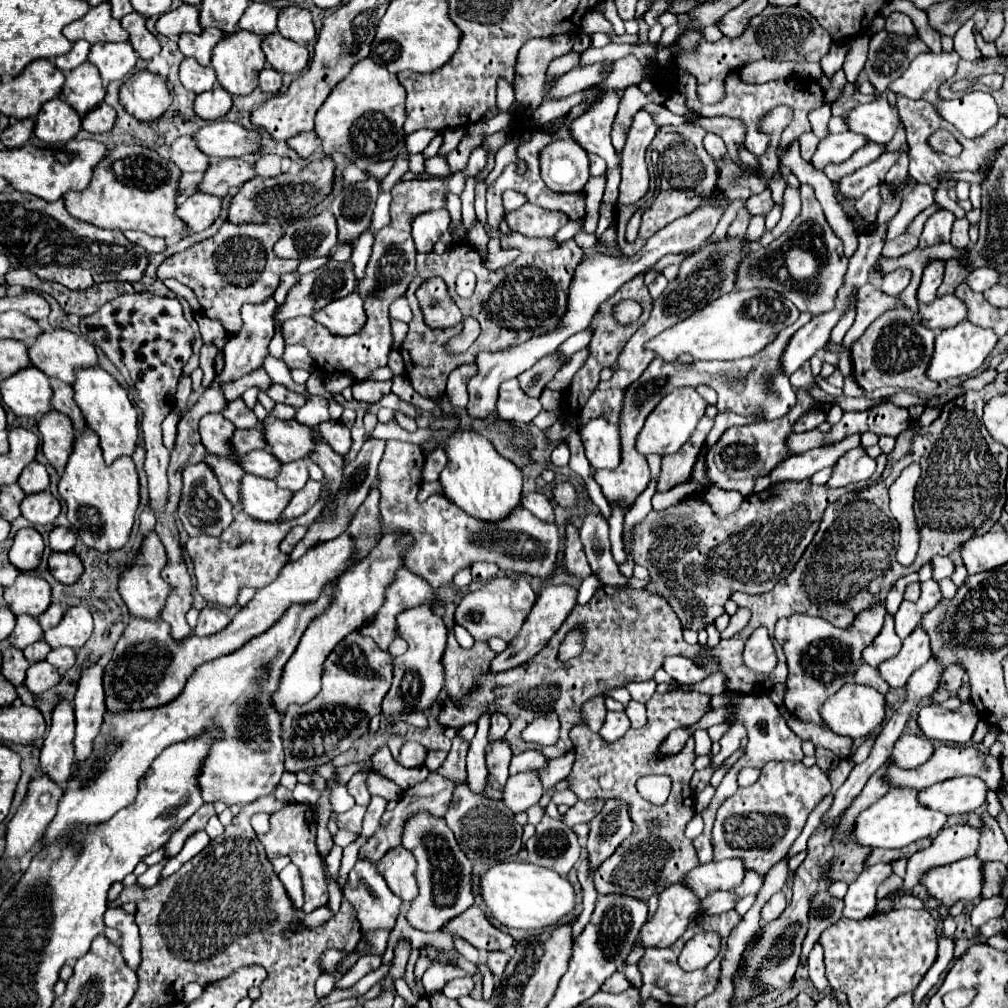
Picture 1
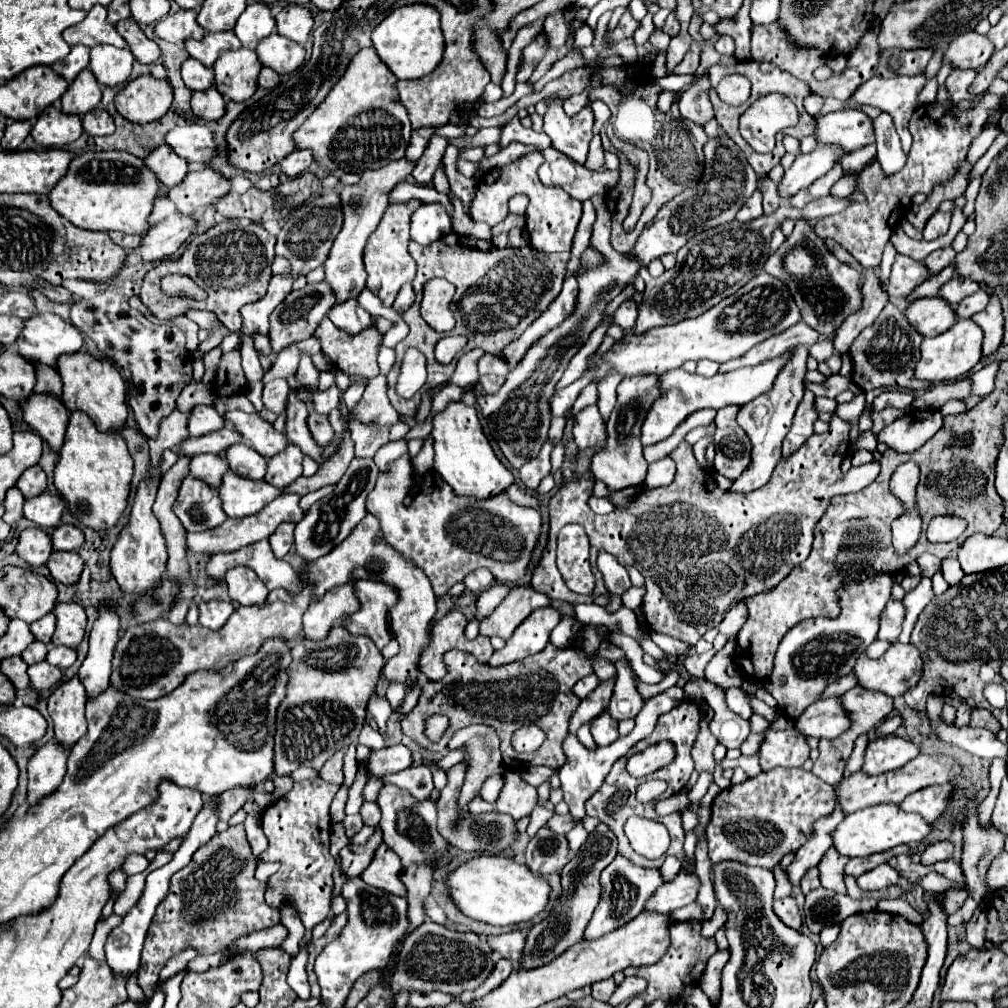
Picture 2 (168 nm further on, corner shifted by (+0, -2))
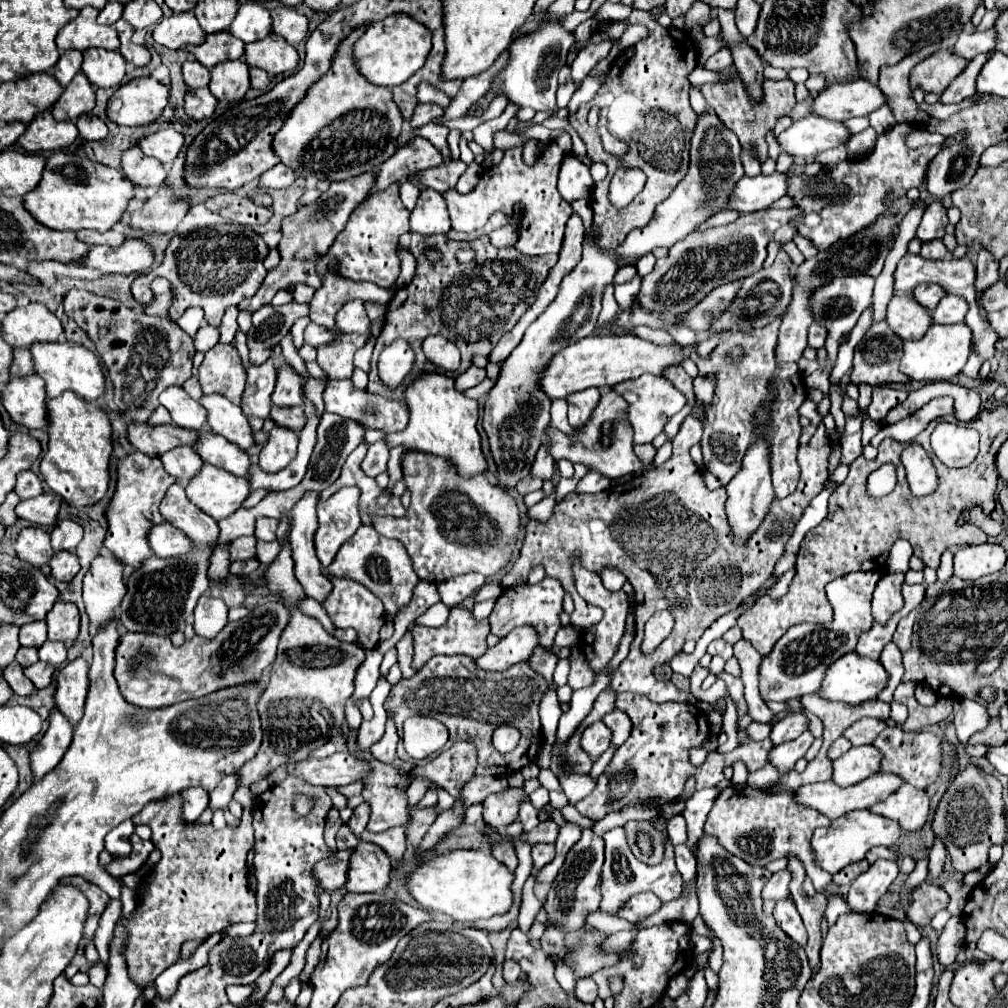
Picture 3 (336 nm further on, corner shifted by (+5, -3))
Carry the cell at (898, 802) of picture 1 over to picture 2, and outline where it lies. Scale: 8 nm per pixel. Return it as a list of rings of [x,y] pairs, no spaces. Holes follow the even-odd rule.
[[[878,804],[866,810],[858,810],[854,814],[848,814],[834,830],[832,844],[834,848],[846,856],[846,858],[864,858],[876,852],[890,850],[898,844],[914,844],[922,842],[930,834],[930,824],[922,820],[920,814],[904,812],[896,804]]]

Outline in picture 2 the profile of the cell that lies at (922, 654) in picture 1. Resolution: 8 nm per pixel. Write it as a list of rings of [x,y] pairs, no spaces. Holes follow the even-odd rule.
[[[894,644],[876,660],[862,654],[852,672],[858,686],[864,690],[882,692],[896,698],[918,684],[922,676],[922,658],[918,650],[914,650],[914,644]]]

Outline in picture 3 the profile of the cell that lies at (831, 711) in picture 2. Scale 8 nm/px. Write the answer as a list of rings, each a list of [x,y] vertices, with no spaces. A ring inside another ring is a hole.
[[[791,713],[785,719],[781,719],[779,723],[773,725],[771,729],[771,741],[773,745],[777,743],[785,743],[791,739],[797,739],[801,733],[809,731],[809,719],[805,713]]]

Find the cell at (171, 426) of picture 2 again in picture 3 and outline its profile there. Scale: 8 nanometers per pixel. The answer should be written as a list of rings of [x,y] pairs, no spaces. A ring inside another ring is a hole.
[[[159,405],[155,409],[155,413],[149,417],[149,425],[153,425],[153,427],[157,427],[157,425],[169,425],[169,423],[173,423],[173,419],[171,419],[169,411],[163,405]]]

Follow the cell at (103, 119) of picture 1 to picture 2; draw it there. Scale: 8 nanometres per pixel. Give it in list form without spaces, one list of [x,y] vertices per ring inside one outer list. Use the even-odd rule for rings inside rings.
[[[100,108],[84,114],[82,124],[84,124],[84,132],[90,134],[90,136],[108,136],[108,134],[114,132],[112,116],[106,110],[100,110]]]

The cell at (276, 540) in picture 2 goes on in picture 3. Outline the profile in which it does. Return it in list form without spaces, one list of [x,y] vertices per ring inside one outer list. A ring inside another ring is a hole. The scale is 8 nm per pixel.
[[[269,517],[257,519],[257,523],[255,523],[255,537],[261,539],[261,541],[275,541],[277,539],[277,535],[275,535],[277,525],[279,525],[277,519],[269,519]]]

